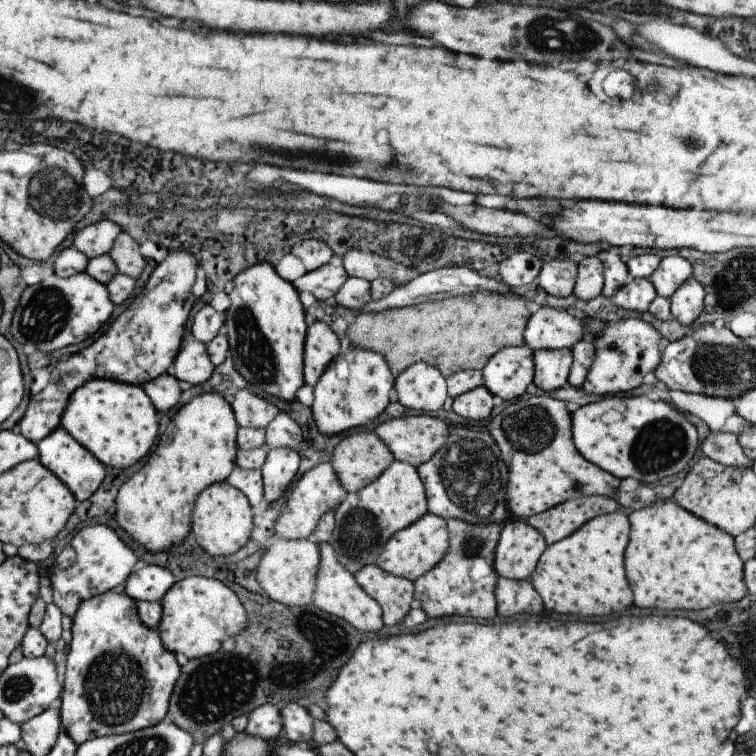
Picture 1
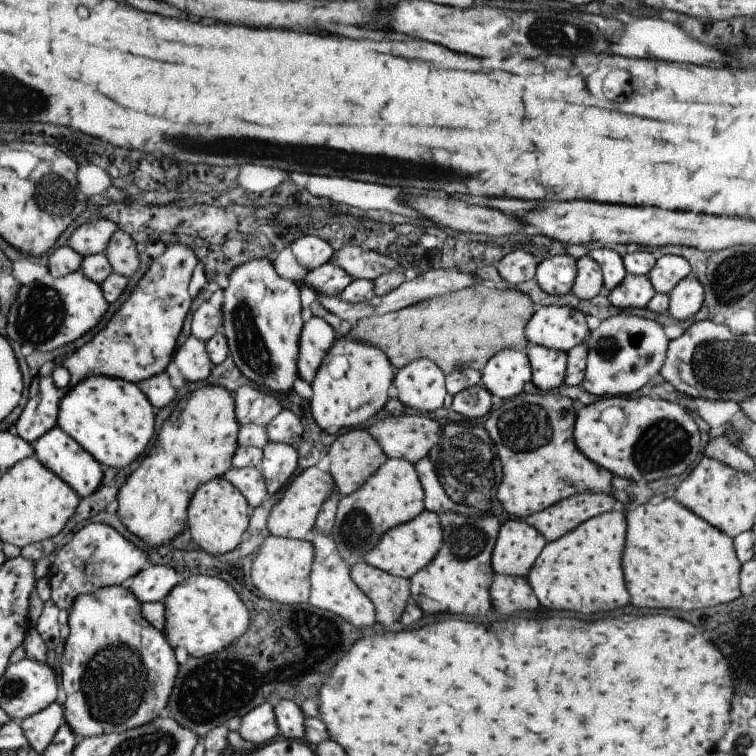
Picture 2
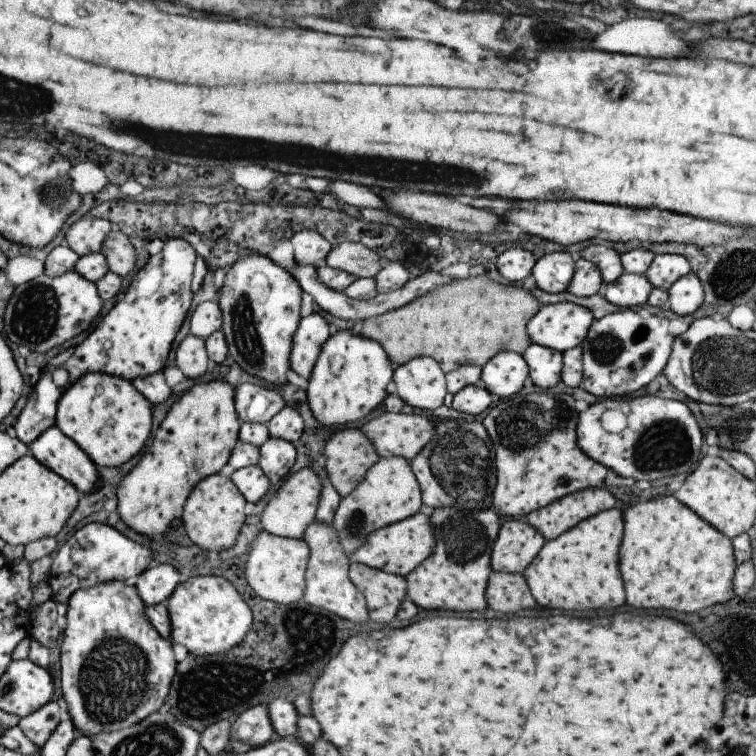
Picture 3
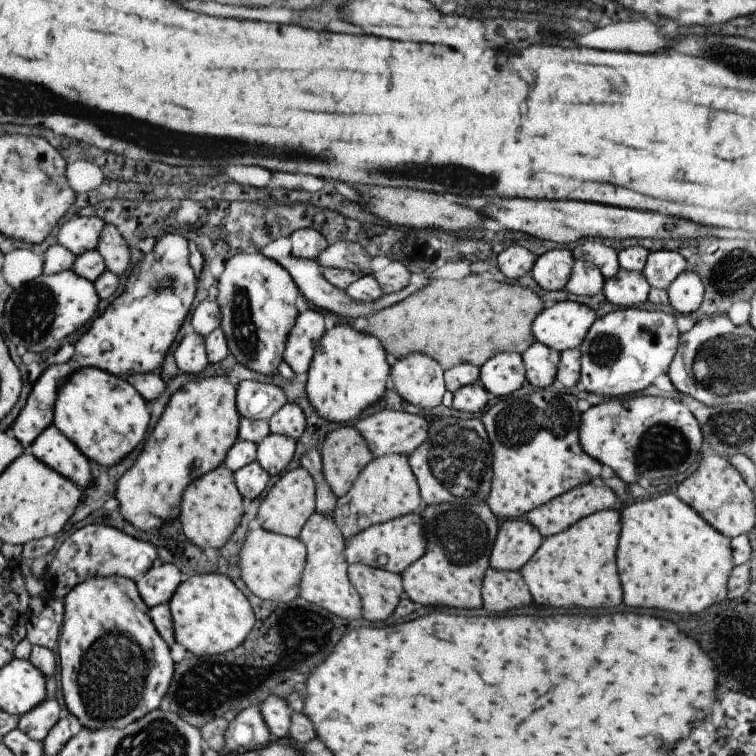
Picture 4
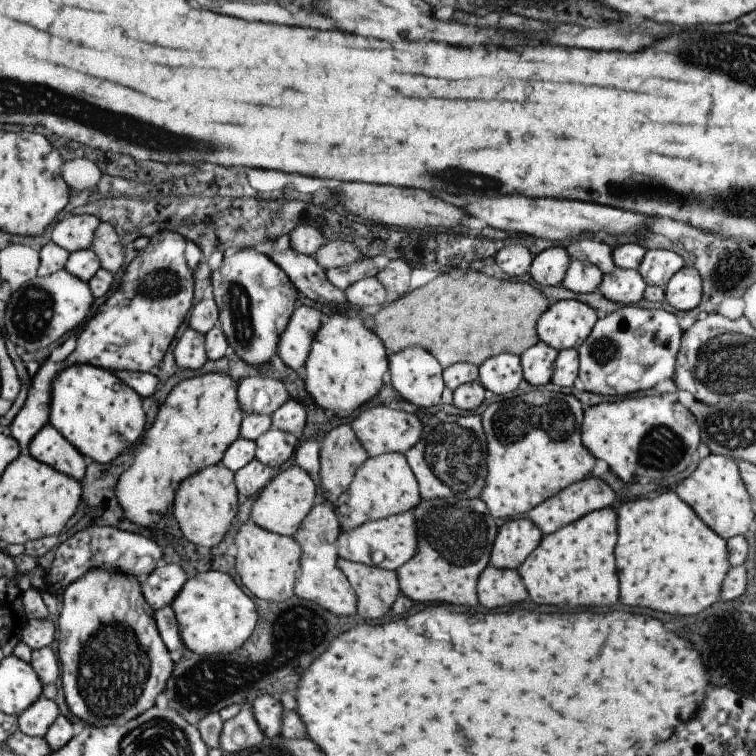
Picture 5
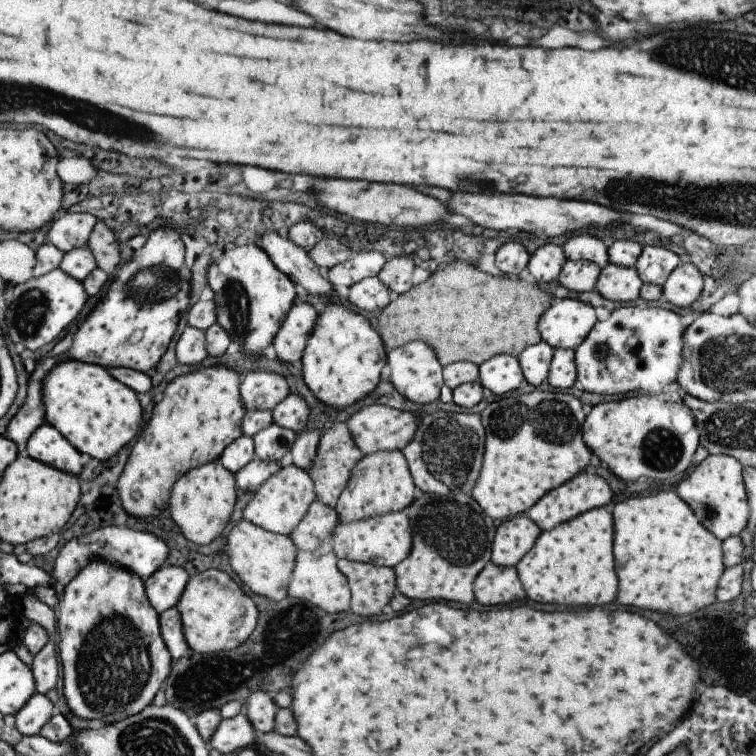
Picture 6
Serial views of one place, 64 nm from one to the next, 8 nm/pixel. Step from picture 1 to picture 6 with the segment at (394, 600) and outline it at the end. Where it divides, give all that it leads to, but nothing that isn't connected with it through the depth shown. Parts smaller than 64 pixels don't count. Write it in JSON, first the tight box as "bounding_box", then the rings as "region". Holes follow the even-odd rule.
{"bounding_box":[336,559,396,616],"region":[[[337,559],[336,567],[345,576],[350,590],[350,612],[357,616],[377,616],[381,608],[388,604],[396,591],[395,575],[389,567],[377,567],[369,563],[360,563],[345,559]]]}

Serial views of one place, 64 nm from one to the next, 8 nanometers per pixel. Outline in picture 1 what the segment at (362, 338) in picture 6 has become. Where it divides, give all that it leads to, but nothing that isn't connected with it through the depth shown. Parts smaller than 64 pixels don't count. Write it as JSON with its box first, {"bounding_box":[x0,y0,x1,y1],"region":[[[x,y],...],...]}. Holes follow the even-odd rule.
{"bounding_box":[310,346,394,437],"region":[[[353,346],[345,354],[337,353],[313,386],[310,411],[317,430],[330,437],[375,420],[390,403],[389,390],[394,387],[394,377],[379,353]]]}

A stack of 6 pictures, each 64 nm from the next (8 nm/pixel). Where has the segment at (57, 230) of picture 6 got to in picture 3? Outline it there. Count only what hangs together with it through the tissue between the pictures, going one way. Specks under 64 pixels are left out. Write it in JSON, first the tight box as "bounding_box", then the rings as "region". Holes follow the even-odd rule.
{"bounding_box":[63,216,112,257],"region":[[[84,216],[69,226],[63,240],[65,246],[76,252],[80,257],[100,251],[112,228],[108,220],[89,220]]]}

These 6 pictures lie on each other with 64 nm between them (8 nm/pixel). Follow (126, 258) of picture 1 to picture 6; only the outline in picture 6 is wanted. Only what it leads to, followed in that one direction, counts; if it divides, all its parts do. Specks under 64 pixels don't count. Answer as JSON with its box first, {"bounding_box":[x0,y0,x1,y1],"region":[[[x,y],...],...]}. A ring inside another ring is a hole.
{"bounding_box":[86,221,120,274],"region":[[[97,221],[93,225],[86,246],[91,251],[97,267],[107,274],[115,270],[115,266],[119,264],[120,246],[104,222]]]}

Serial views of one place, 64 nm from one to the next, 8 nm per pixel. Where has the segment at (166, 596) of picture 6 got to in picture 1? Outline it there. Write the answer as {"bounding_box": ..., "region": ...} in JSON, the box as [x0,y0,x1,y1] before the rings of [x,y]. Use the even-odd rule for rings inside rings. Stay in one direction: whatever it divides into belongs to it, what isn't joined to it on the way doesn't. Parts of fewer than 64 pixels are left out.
{"bounding_box":[122,564,174,602],"region":[[[140,564],[127,576],[122,588],[123,593],[134,601],[159,602],[174,582],[167,566]]]}

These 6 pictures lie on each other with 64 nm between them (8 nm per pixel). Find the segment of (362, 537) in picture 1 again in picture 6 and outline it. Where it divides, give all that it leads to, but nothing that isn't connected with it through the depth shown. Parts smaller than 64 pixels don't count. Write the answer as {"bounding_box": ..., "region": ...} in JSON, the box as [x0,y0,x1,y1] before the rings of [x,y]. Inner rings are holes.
{"bounding_box":[333,451,415,523],"region":[[[379,451],[363,455],[352,468],[347,484],[337,497],[333,510],[339,523],[360,521],[399,512],[413,502],[415,485],[401,451]]]}

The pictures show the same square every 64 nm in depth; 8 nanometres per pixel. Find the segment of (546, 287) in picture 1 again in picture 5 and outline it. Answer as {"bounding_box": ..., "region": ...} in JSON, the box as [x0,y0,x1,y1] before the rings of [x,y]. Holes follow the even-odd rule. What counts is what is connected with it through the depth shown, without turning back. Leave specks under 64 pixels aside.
{"bounding_box":[527,247,570,287],"region":[[[550,247],[533,256],[527,272],[537,286],[554,287],[562,284],[570,262],[566,248]]]}

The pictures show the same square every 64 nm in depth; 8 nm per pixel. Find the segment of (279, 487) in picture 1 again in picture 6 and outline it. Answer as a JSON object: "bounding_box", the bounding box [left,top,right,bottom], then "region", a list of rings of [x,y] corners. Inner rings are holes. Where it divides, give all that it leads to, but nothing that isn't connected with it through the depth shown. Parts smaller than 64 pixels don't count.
{"bounding_box":[251,422,296,463],"region":[[[272,422],[251,437],[254,456],[266,463],[279,463],[279,460],[290,451],[296,436],[294,432]]]}

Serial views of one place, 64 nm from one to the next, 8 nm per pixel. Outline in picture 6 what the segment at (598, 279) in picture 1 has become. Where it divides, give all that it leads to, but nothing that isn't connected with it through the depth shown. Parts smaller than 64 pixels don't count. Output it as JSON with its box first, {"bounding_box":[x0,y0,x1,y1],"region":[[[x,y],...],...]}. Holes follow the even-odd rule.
{"bounding_box":[557,259,600,292],"region":[[[567,259],[558,272],[557,282],[567,290],[575,292],[593,291],[600,268],[586,260],[570,261]]]}

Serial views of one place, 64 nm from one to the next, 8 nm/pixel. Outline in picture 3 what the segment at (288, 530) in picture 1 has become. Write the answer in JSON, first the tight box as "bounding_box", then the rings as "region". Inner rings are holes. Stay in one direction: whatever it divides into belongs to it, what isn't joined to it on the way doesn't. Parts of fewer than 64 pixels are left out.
{"bounding_box":[260,467,321,539],"region":[[[311,467],[289,473],[263,509],[260,519],[262,530],[280,537],[301,539],[307,525],[314,520],[321,487],[320,476]]]}

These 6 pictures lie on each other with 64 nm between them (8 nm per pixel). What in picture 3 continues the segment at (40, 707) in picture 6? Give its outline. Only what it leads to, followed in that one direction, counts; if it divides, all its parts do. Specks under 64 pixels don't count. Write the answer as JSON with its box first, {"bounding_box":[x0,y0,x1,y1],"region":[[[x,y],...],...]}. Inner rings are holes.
{"bounding_box":[17,700,61,750],"region":[[[51,700],[35,712],[19,718],[17,725],[23,731],[25,738],[28,738],[39,750],[59,721],[61,721],[59,706]]]}

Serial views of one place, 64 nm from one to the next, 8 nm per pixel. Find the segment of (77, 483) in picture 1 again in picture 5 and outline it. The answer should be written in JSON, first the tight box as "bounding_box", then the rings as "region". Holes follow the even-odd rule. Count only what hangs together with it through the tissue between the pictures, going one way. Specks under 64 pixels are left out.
{"bounding_box":[27,424,87,482],"region":[[[50,424],[42,426],[33,436],[27,452],[35,460],[66,474],[77,482],[81,482],[85,476],[87,458]]]}

